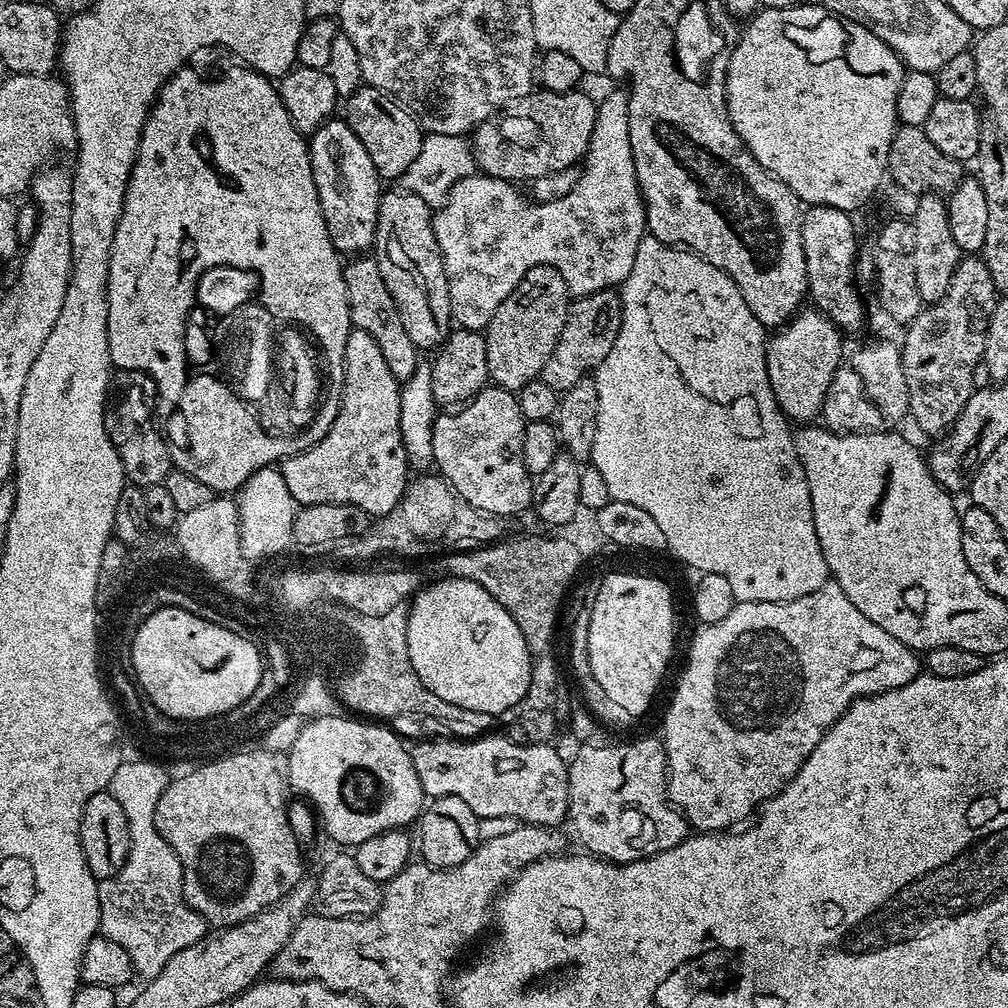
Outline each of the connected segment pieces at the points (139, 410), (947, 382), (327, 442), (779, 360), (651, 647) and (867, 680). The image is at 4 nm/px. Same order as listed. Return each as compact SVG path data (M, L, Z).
M132 384L124 392L120 405L116 408L116 421L111 421L110 435L122 462L124 479L138 488L149 488L164 483L166 474L173 471L174 465L168 453L165 437L152 425L152 408L148 405L148 388L144 384Z
M968 254L954 270L954 278L950 278L950 286L944 297L931 306L921 307L920 313L907 325L905 332L908 333L904 336L904 344L899 345L899 350L902 374L906 374L910 420L926 435L932 436L931 438L947 433L958 414L962 414L962 406L966 406L970 394L974 391L974 366L983 361L986 334L997 299L998 289L994 286L990 270L986 270L983 259L979 255Z
M353 328L346 338L342 402L334 426L330 426L326 438L287 457L279 465L282 478L286 478L286 487L297 505L353 504L369 518L382 517L394 508L410 479L410 465L407 452L401 447L403 440L399 428L401 385L401 381L390 374L382 350L378 350L378 342L374 342L366 330Z
M808 306L796 313L787 324L779 330L773 331L766 340L766 366L770 386L774 390L776 405L789 421L812 422L820 415L820 408L826 398L826 390L830 390L830 382L838 370L840 361L846 355L844 349L845 337L832 320L828 320L815 307Z
M612 572L605 580L599 581L600 589L597 597L594 598L589 618L589 644L588 652L592 656L592 668L595 676L600 676L600 684L608 688L608 697L612 700L620 700L624 708L630 708L631 712L649 711L652 699L656 696L656 691L660 688L660 679L664 676L664 671L668 668L668 659L672 656L672 639L676 636L676 612L672 609L672 592L656 576L639 576L636 572Z
M834 582L823 584L814 594L806 594L802 598L793 600L783 600L782 602L758 602L757 600L742 600L737 602L722 618L722 622L705 624L699 629L701 632L692 640L692 645L688 648L688 665L684 668L684 673L680 676L680 681L676 684L676 693L672 696L672 701L668 704L668 709L664 712L664 736L662 743L664 753L668 759L668 798L675 807L683 812L689 825L696 832L723 832L731 829L739 820L747 821L765 804L769 798L776 796L794 778L794 774L810 758L810 750L822 742L826 730L838 722L838 718L843 714L855 700L861 700L863 696L877 696L879 692L889 692L898 686L906 686L916 676L921 675L922 660L920 660L913 649L908 648L894 634L886 634L882 626L870 622L850 598Z

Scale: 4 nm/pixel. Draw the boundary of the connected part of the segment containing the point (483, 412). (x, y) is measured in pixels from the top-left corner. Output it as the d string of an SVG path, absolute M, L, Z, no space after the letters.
M485 386L467 404L452 411L441 411L435 417L431 463L440 467L437 468L439 475L463 500L470 502L470 506L495 516L516 516L532 504L534 480L522 462L525 423L522 410L518 410L515 391Z

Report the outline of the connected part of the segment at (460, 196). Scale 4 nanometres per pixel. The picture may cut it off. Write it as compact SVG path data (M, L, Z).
M623 91L612 92L604 101L601 99L597 103L594 130L590 134L588 151L584 153L582 172L586 180L577 183L574 190L558 198L558 202L549 204L535 203L526 196L524 200L513 181L483 174L462 178L448 191L447 200L435 209L432 217L432 236L442 254L452 320L459 327L484 330L502 300L518 286L520 279L532 267L553 267L565 280L573 297L589 296L623 285L630 270L634 270L638 242L646 235L644 199L634 170L634 154L630 150L628 137L628 97Z

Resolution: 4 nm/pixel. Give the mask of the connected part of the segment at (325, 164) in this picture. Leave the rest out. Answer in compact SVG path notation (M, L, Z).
M330 118L311 133L308 153L312 177L332 245L341 254L364 254L373 247L376 239L382 181L376 173L374 162L370 162L370 154L366 154L366 146L358 142L358 134L350 130L347 119L336 119Z

